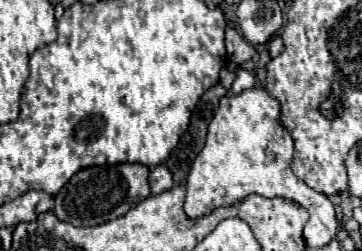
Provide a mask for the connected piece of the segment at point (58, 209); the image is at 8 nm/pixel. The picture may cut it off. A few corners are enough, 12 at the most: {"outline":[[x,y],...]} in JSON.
{"outline":[[149,167],[81,169],[53,213],[101,225],[149,197]]}

